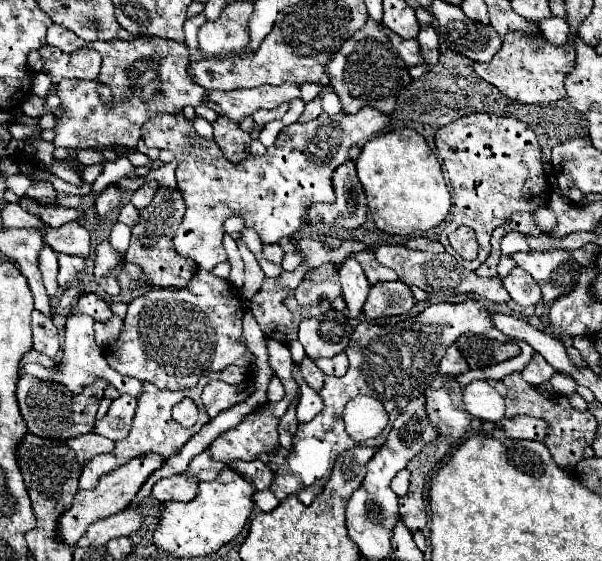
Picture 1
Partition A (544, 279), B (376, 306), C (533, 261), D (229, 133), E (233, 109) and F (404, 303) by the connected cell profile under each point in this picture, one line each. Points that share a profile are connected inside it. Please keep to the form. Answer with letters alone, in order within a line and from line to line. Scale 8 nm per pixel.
A C
B F
D
E

